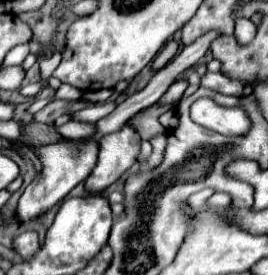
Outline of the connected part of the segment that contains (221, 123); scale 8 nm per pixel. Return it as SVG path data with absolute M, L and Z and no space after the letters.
M200 98L192 104L190 116L204 128L220 132L224 136L244 136L252 128L252 120L244 106L224 108L212 98Z

